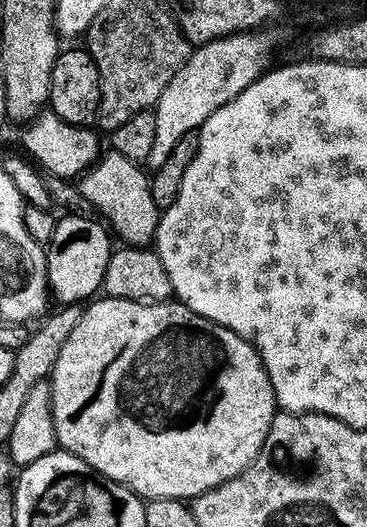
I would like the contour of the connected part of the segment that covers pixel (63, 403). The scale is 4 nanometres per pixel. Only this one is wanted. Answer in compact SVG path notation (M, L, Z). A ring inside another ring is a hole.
M101 296L96 299L97 302L81 319L76 323L75 321L70 325L67 336L63 340L63 344L59 348L59 352L55 356L55 364L49 369L48 384L49 395L51 396L51 426L53 432L53 441L64 453L70 454L72 458L79 459L84 466L88 466L90 470L94 470L96 474L101 474L105 478L115 480L119 484L123 484L127 489L133 491L138 496L144 496L146 499L152 500L154 498L172 498L174 496L188 496L194 494L197 490L207 488L236 474L237 471L242 470L245 465L257 455L258 450L266 445L267 435L269 433L269 423L271 415L275 409L273 405L273 393L269 387L269 381L265 375L265 369L261 363L261 356L258 354L256 348L251 344L251 340L247 340L245 336L235 328L231 328L222 322L211 320L207 316L201 316L195 312L194 309L184 306L182 304L154 304L152 302L136 302L134 298L114 298L112 296Z

